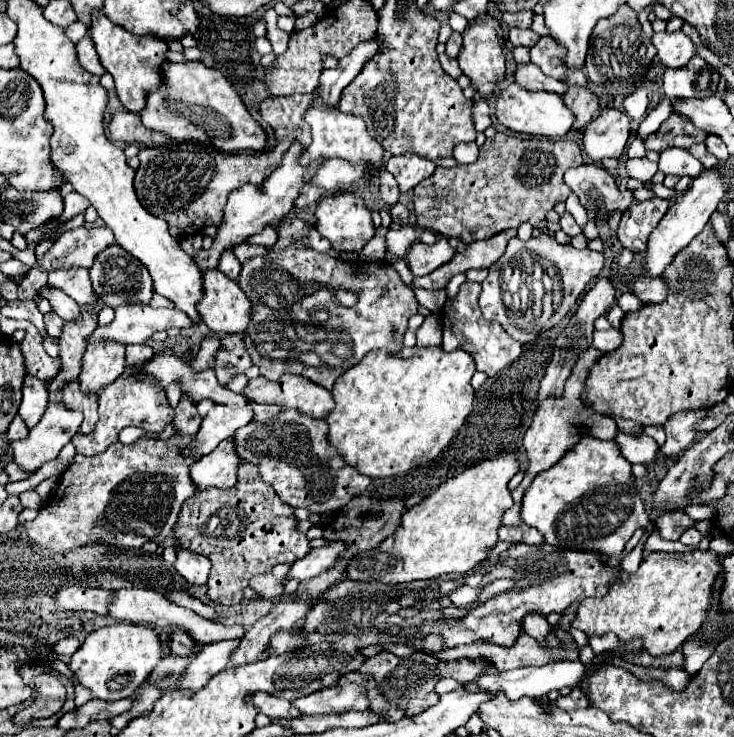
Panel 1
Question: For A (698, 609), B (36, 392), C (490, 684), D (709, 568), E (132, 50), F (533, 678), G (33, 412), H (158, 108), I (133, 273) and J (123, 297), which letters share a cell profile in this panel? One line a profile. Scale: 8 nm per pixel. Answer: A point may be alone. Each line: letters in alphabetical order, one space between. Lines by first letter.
A D
B G
C F
E
H
I J

